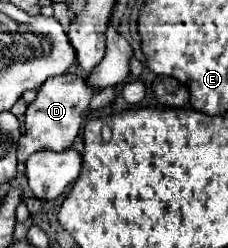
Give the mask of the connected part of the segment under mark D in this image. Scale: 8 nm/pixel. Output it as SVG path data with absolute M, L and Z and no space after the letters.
M58 75L48 77L44 85L38 89L38 97L28 105L24 115L24 133L18 139L18 163L24 163L32 153L42 149L52 151L64 151L70 149L74 137L78 135L82 121L86 117L86 111L106 107L114 101L116 91L112 87L108 89L88 89L84 85L84 77L78 75Z

